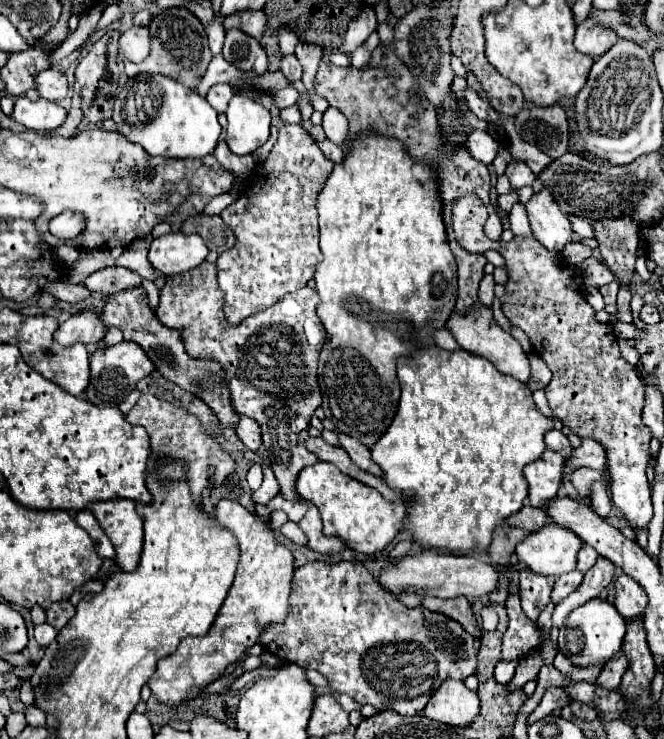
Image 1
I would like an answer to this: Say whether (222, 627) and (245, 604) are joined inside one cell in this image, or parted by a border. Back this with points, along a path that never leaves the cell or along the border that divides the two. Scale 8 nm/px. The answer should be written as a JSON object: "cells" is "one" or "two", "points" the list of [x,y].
{"cells":"one","points":[[234,619]]}

